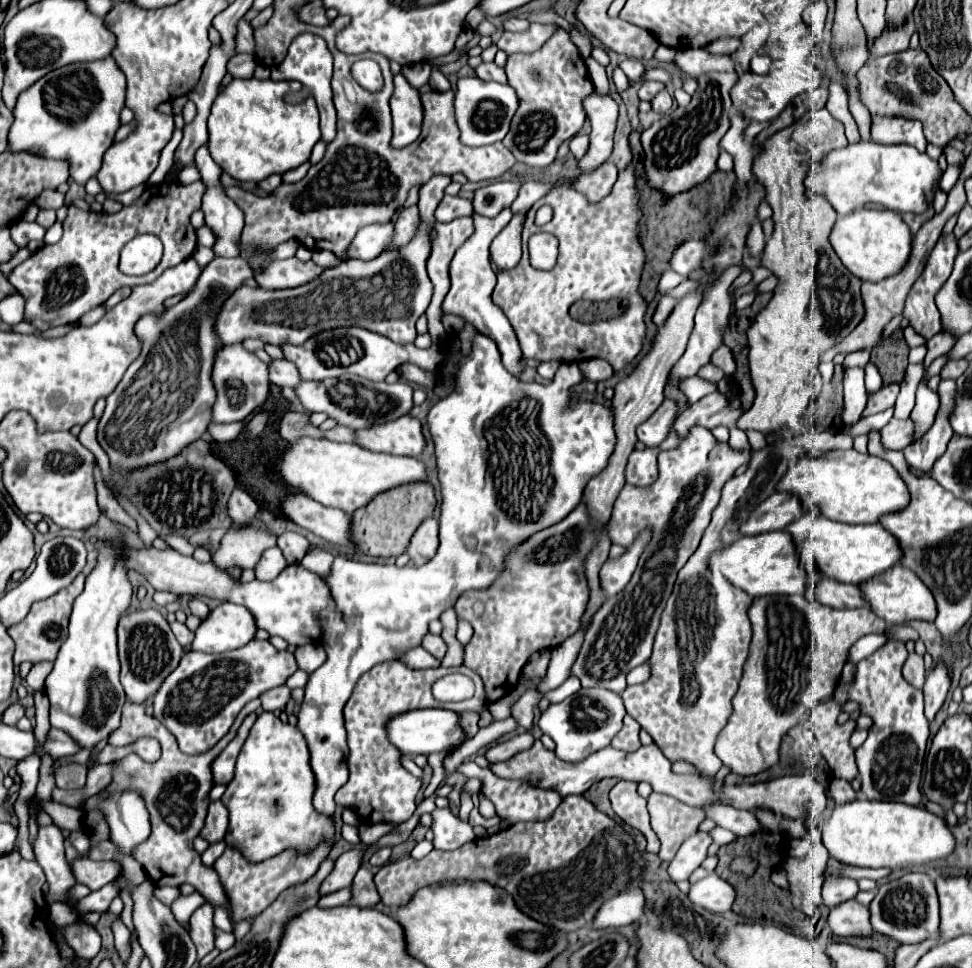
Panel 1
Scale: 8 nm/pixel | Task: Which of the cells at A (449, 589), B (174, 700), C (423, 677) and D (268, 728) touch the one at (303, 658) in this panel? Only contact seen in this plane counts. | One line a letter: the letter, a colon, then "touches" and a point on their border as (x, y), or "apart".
A: touches (324, 660)
B: touches (295, 658)
C: apart
D: apart

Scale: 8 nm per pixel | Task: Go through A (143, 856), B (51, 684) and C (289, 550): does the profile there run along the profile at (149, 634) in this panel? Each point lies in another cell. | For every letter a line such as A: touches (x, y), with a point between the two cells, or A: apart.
A: touches (134, 702)
B: touches (118, 656)
C: apart

